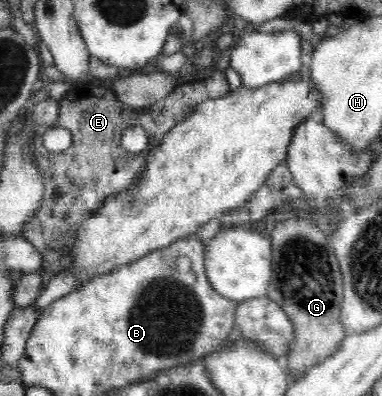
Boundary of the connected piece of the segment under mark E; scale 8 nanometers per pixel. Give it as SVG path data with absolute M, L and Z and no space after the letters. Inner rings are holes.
M216 69L216 71L213 73L211 78L209 79L201 79L200 81L193 81L189 84L185 84L180 82L179 85L175 88L174 92L171 92L171 95L167 96L162 102L156 103L153 108L149 109L141 109L141 110L133 110L127 106L122 106L120 104L120 101L116 98L116 95L111 90L111 88L105 87L102 83L99 81L94 81L92 83L85 83L82 85L76 85L72 89L70 89L61 100L59 100L59 112L57 114L57 118L54 121L53 127L60 126L61 128L68 128L71 132L71 146L66 149L63 152L49 152L49 150L45 149L43 147L43 134L45 132L46 127L37 127L34 131L34 134L31 136L30 140L30 146L31 151L33 153L33 163L39 167L39 171L41 171L41 175L43 175L43 184L45 185L45 192L43 194L43 204L37 208L37 212L27 222L25 222L25 227L22 229L22 232L19 234L19 236L27 239L38 251L43 255L43 264L41 264L41 268L39 268L39 271L41 271L41 277L43 277L43 282L47 285L49 280L55 276L55 274L59 274L61 270L64 269L64 265L59 262L47 262L44 260L44 254L42 252L47 248L47 244L51 242L51 220L53 220L53 233L54 236L58 236L57 239L61 241L61 245L65 245L65 247L69 247L70 250L73 250L73 244L75 244L75 236L78 235L78 231L81 229L83 220L87 220L89 216L93 215L101 206L103 206L103 202L105 202L105 199L109 196L113 196L115 194L119 194L120 192L125 192L125 190L129 190L129 188L133 188L133 184L136 184L137 180L141 178L141 170L145 170L145 158L147 158L147 154L149 154L150 150L153 150L154 148L157 148L162 141L162 138L173 128L174 126L177 126L184 118L187 118L196 108L197 105L200 102L206 101L207 99L217 99L221 98L223 96L227 96L230 91L229 82L227 82L227 78L225 77L225 72L221 71L220 69ZM129 126L142 126L143 129L147 132L148 136L148 145L146 148L139 152L139 153L128 153L125 151L123 147L121 147L121 134L123 134L123 130L125 128L129 128Z

